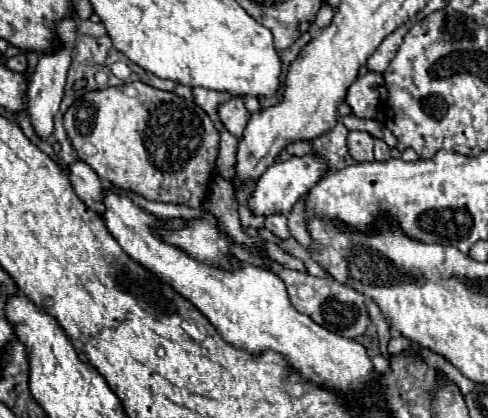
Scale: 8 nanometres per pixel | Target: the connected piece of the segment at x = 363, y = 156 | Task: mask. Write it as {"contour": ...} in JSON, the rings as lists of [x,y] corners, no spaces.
{"contour":[[[351,131],[347,137],[349,153],[359,163],[369,163],[373,159],[373,137],[365,131]]]}

